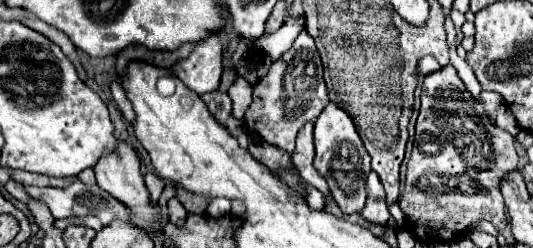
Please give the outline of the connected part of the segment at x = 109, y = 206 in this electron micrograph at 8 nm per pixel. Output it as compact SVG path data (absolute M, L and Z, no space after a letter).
M80 180L68 184L66 188L26 186L26 194L32 200L44 202L54 218L96 214L102 224L112 222L112 218L130 222L130 212L122 202L118 202L98 186L86 186Z

